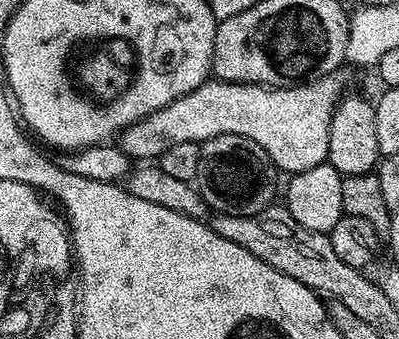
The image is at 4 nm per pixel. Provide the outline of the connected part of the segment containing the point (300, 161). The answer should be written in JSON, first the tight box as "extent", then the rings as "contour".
{"extent":[194,69,345,174],"contour":[[[338,69],[313,82],[277,87],[209,80],[194,88],[194,92],[200,92],[198,96],[206,100],[200,110],[230,110],[230,116],[236,116],[234,136],[254,140],[254,144],[266,148],[266,156],[270,156],[277,170],[297,174],[328,161],[330,120],[345,93],[344,73]]]}

